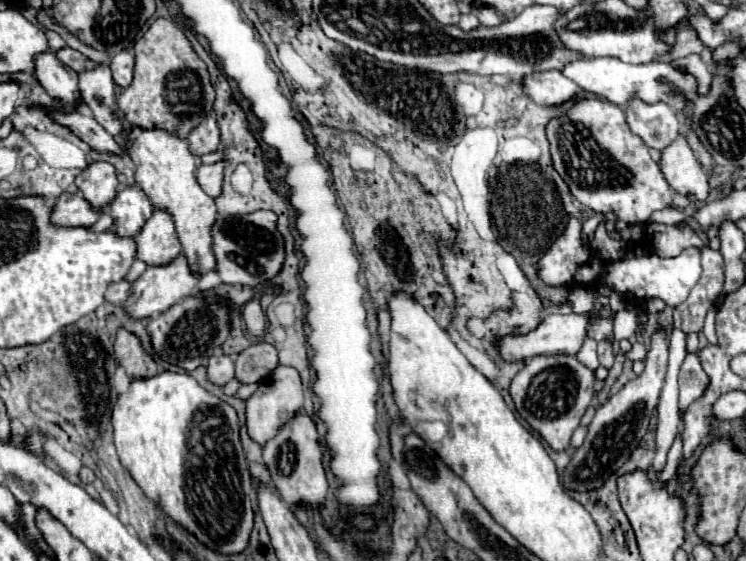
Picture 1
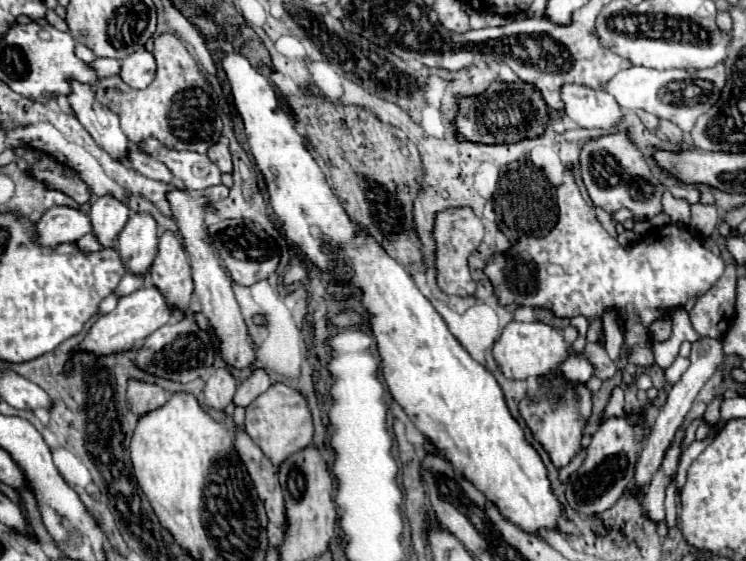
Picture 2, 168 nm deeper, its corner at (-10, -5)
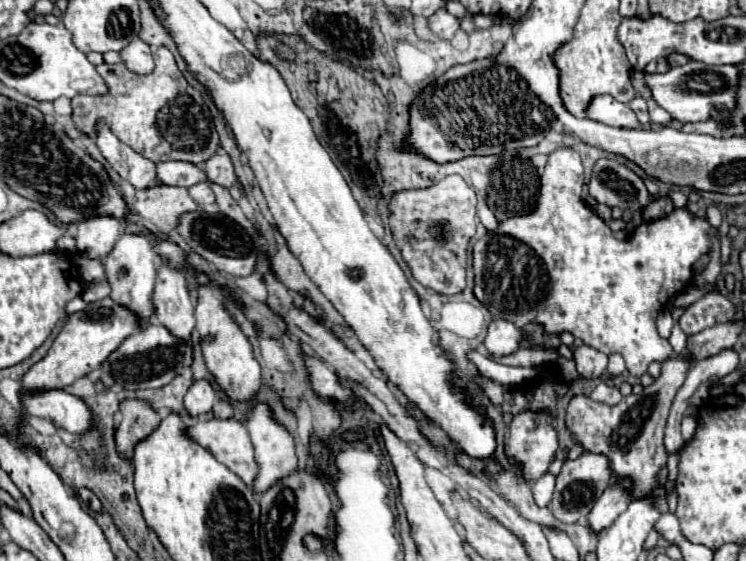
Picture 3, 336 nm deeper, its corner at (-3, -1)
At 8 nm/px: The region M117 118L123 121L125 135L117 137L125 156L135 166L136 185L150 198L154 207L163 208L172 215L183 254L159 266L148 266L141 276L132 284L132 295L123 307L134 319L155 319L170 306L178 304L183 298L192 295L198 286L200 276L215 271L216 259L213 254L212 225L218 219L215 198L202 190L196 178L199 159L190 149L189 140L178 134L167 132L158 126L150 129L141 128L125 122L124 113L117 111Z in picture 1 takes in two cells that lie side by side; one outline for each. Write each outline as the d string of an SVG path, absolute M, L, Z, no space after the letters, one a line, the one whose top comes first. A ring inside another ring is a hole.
M119 110L117 118L124 122L125 135L116 139L121 143L125 156L130 158L135 166L133 176L136 185L150 198L154 207L163 208L172 215L183 254L188 258L195 274L201 276L215 271L212 225L218 219L218 213L215 198L208 196L197 181L197 165L200 161L191 151L189 140L158 126L146 129L127 123L124 113Z
M184 254L159 266L148 266L141 276L132 284L132 295L124 302L123 307L129 316L134 319L149 318L155 319L160 313L168 310L170 306L178 304L183 298L192 295L194 288L198 286L200 276L195 274Z

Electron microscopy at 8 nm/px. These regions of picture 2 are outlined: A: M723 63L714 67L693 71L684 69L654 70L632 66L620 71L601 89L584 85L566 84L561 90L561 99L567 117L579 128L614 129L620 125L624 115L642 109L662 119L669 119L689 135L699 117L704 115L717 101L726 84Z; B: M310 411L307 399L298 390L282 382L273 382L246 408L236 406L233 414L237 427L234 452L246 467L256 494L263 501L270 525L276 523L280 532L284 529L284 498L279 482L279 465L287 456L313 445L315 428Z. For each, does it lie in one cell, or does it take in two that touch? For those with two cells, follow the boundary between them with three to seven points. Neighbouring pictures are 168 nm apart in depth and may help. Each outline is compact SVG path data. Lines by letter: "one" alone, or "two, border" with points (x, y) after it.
A: two, border (601, 89), (609, 92), (628, 112)
B: two, border (245, 408), (242, 427), (263, 454), (278, 467)

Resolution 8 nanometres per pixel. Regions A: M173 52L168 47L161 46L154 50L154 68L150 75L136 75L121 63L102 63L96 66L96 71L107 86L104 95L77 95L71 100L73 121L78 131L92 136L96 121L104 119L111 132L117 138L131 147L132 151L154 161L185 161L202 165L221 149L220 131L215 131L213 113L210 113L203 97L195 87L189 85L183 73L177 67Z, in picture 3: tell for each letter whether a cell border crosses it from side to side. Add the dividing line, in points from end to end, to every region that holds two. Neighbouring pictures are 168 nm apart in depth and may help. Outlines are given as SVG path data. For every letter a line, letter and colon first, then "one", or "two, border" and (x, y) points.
A: one

